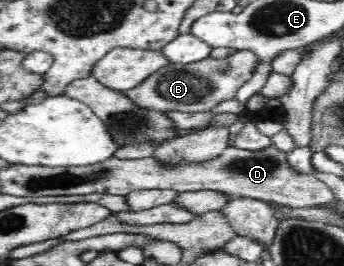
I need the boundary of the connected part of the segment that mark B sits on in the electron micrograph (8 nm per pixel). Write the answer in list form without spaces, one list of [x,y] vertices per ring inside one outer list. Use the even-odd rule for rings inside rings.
[[[236,50],[227,59],[207,57],[199,62],[189,64],[170,63],[151,74],[147,80],[141,82],[131,90],[124,93],[141,108],[169,112],[207,112],[221,104],[224,100],[233,98],[237,91],[255,76],[259,66],[257,55],[250,50]]]

